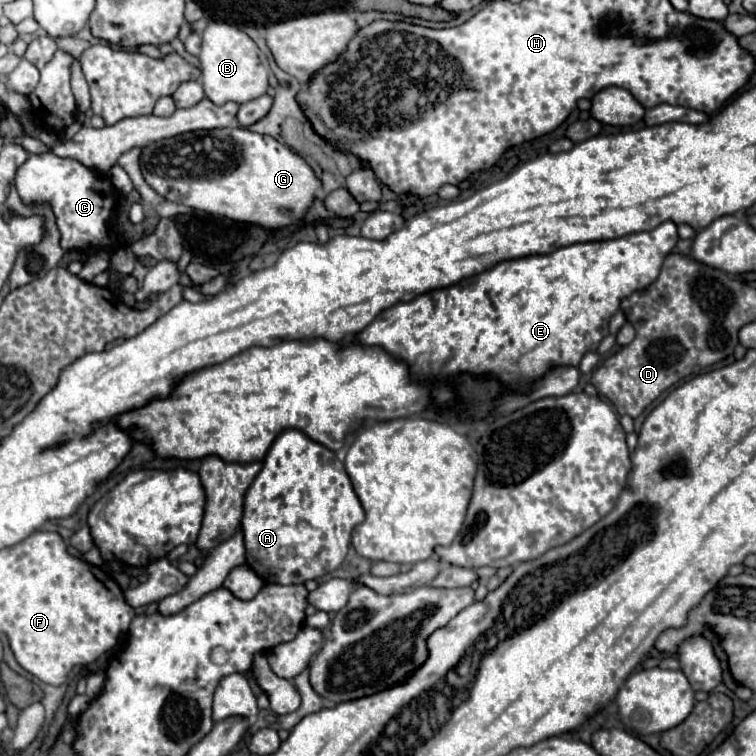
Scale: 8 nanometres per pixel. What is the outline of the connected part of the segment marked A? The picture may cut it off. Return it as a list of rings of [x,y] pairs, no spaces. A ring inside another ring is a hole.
[[[289,428],[277,436],[269,448],[263,468],[245,494],[245,512],[241,528],[245,534],[247,564],[265,580],[275,584],[303,584],[333,572],[345,558],[351,532],[365,518],[363,506],[355,496],[353,484],[343,462],[333,450],[307,438],[305,432]]]

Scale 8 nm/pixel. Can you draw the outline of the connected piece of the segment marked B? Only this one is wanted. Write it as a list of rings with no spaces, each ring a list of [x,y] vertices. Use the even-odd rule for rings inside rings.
[[[211,22],[203,30],[203,44],[201,44],[201,84],[205,90],[205,96],[215,104],[225,102],[249,102],[269,88],[269,62],[267,56],[257,48],[257,44],[237,26],[225,24],[225,22]]]

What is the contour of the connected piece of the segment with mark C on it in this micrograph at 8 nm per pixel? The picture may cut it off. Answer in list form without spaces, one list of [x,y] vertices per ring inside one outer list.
[[[31,154],[15,174],[15,188],[25,204],[49,202],[57,226],[61,230],[61,246],[65,250],[81,250],[89,246],[113,246],[109,234],[109,218],[117,200],[117,190],[107,178],[99,178],[95,170],[83,166],[73,158],[59,158],[55,154]]]

